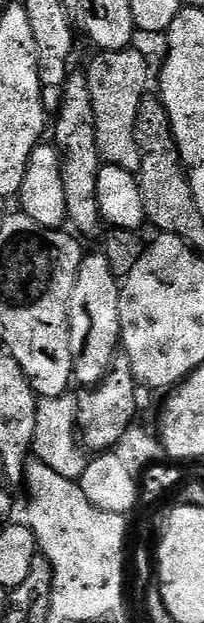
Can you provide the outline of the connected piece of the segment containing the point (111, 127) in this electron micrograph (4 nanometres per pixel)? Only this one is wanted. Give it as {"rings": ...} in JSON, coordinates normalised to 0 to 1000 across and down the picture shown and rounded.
{"rings":[[[603,83],[578,88],[583,106],[569,112],[466,112],[426,119],[446,136],[446,159],[475,205],[475,238],[485,252],[529,266],[588,266],[613,273],[676,276],[691,270],[681,233],[662,217],[662,181],[681,178],[686,152],[721,138],[721,112],[681,106],[701,93],[681,87]]]}

